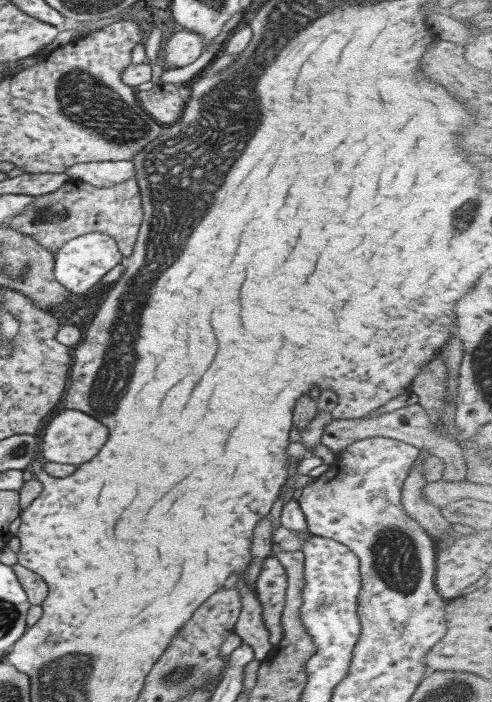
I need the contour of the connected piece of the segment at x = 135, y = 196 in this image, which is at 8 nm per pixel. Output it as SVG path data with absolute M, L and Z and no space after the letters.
M135 177L112 187L96 187L82 179L68 179L54 192L40 195L26 206L26 211L12 217L12 229L30 235L56 254L66 241L88 232L101 232L114 237L123 257L132 256L134 244L144 218L140 188Z

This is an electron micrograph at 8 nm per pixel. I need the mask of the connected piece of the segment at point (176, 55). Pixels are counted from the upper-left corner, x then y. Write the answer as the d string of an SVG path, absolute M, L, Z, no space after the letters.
M190 30L177 31L164 48L164 62L168 68L188 66L200 58L204 52L204 36Z

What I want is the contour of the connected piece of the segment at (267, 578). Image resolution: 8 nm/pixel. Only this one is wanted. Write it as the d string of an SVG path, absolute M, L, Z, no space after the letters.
M271 555L262 562L260 576L256 580L255 592L262 606L261 620L268 626L270 644L277 645L284 636L281 615L285 606L287 576L282 563Z

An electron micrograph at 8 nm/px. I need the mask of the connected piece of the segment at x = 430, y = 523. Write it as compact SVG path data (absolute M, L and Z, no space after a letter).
M416 462L414 470L409 472L404 482L401 500L408 516L418 521L420 526L424 527L424 531L437 541L450 533L452 525L442 517L441 508L429 504L423 498L423 489L427 484L422 464Z

